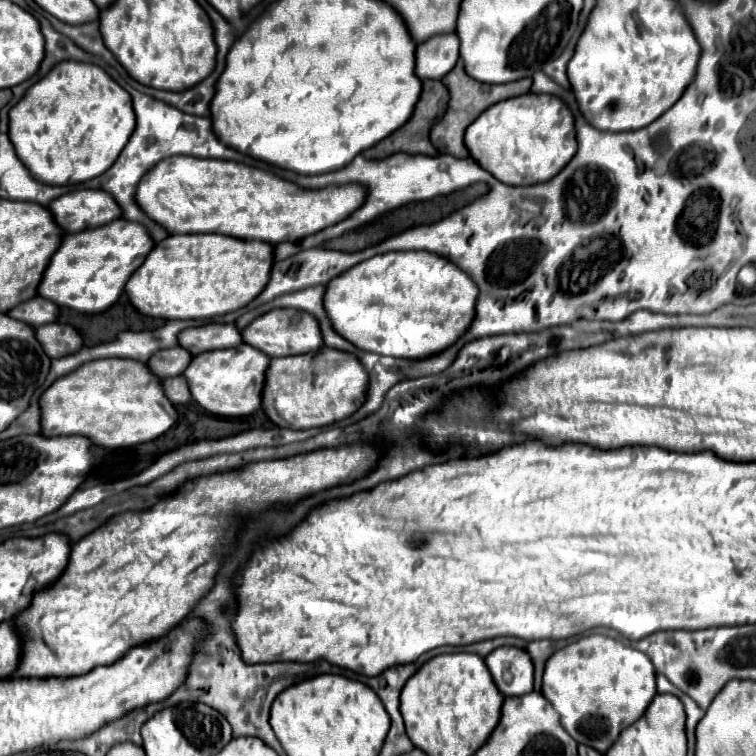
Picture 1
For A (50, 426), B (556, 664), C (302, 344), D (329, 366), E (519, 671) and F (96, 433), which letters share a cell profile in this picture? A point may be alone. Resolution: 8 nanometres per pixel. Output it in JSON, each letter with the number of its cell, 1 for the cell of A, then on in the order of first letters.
{"A":1,"B":2,"C":3,"D":4,"E":5,"F":1}

